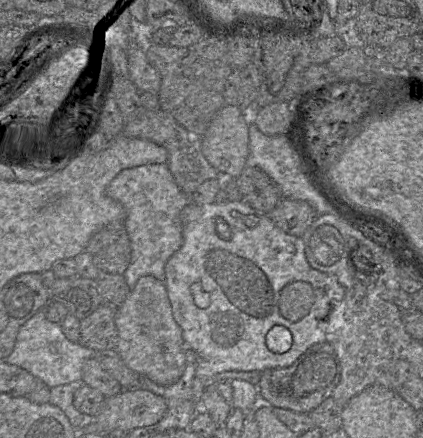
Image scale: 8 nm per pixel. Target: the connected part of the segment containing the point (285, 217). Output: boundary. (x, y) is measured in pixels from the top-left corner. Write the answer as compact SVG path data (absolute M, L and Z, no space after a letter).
M282 199L268 216L285 233L301 237L317 213L306 201Z

